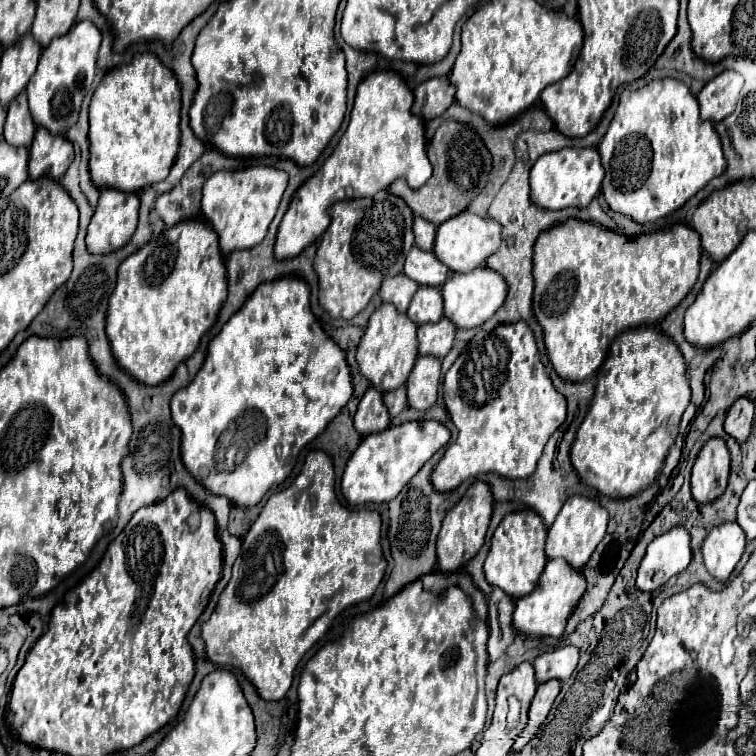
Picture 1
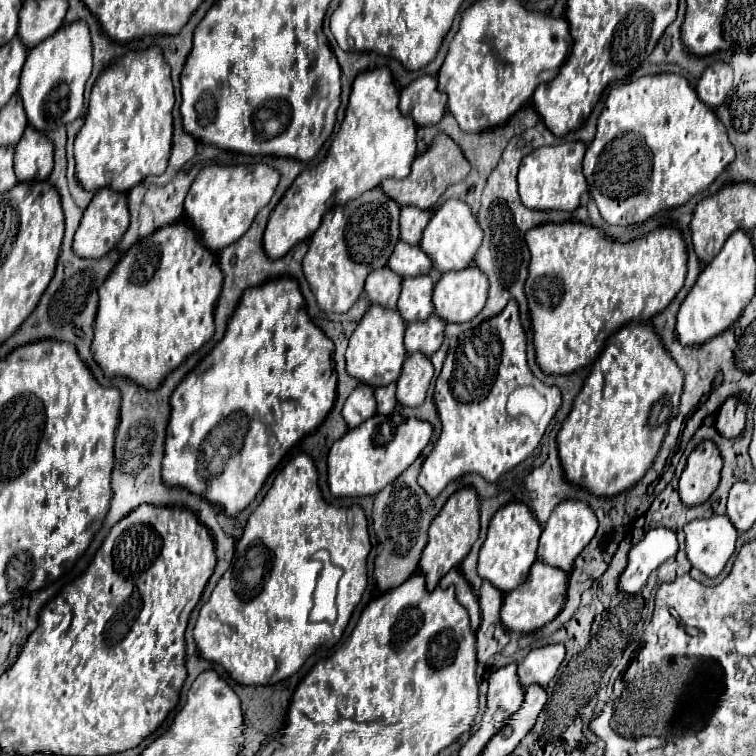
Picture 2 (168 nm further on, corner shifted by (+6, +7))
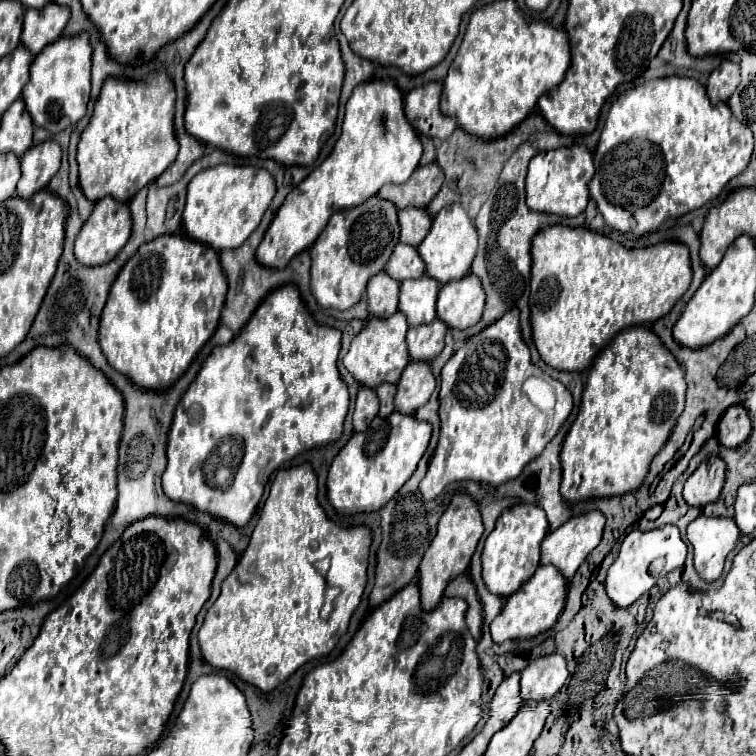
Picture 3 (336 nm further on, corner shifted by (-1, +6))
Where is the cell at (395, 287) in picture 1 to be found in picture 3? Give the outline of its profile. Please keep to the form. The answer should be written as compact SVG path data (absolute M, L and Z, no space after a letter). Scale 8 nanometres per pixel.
M380 272L370 278L366 290L366 302L372 316L388 318L398 310L400 282L390 278L386 272Z

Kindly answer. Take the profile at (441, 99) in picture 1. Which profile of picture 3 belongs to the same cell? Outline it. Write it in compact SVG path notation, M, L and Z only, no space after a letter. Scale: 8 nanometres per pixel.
M428 82L414 88L406 96L406 118L420 132L430 138L448 138L456 128L456 118L440 112L440 82Z

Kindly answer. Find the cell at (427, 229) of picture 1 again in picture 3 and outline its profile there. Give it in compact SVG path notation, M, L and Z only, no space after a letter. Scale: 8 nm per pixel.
M404 208L398 212L400 222L400 242L410 246L420 246L422 238L430 232L432 216L424 208Z

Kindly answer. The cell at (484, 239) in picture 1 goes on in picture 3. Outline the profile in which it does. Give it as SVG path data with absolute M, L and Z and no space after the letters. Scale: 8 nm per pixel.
M458 202L442 208L434 216L432 228L430 228L428 236L418 246L418 252L420 252L420 256L426 262L426 274L432 276L432 278L436 278L440 284L464 278L470 272L472 260L476 256L476 250L478 250L476 226L470 220L466 208L462 208L462 204L458 204Z

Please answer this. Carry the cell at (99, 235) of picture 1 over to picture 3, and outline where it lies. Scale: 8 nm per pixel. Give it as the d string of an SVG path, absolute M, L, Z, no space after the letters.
M114 198L98 200L94 206L94 212L84 222L76 238L76 244L74 244L76 260L84 266L100 266L100 264L110 262L124 248L124 244L130 238L130 232L132 232L132 214L130 214L128 204L120 204Z

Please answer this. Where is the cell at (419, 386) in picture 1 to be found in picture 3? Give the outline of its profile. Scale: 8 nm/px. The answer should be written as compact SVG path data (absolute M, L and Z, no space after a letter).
M412 360L402 372L402 378L398 380L396 410L400 414L414 414L420 406L428 402L434 388L436 388L436 380L430 364Z

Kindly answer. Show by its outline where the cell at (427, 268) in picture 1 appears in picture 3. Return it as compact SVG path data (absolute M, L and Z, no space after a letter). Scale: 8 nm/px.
M398 244L386 264L386 272L396 280L422 278L426 272L426 264L414 246Z

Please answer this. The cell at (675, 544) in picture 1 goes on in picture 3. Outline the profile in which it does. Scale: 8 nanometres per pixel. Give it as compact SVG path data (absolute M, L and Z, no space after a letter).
M664 526L650 532L636 532L636 530L630 532L620 546L616 562L608 570L606 590L610 600L620 608L634 604L642 594L646 594L650 588L658 584L658 578L682 566L684 560L686 560L686 544L676 526Z

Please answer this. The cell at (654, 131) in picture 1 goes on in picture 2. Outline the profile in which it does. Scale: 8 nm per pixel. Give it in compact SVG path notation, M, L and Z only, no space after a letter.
M661 73L615 85L609 91L597 121L597 135L585 153L585 177L603 221L607 225L633 225L663 209L685 205L693 195L705 191L733 159L735 147L713 109L699 101L685 77Z

